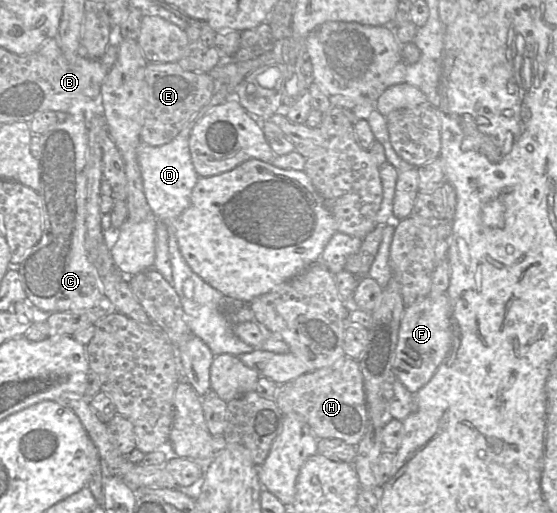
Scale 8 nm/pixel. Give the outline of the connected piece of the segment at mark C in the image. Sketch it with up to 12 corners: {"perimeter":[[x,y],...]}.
{"perimeter":[[83,113],[41,136],[43,230],[16,267],[45,313],[104,294],[86,250]]}

